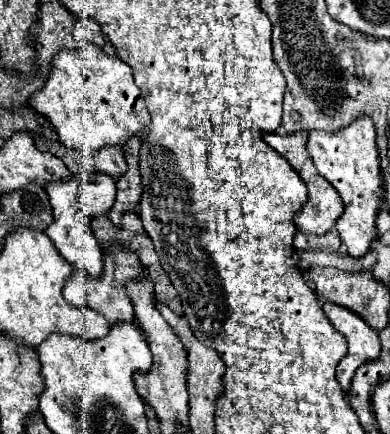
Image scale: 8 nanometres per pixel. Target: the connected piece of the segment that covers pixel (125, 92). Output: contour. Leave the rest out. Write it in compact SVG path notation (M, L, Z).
M86 42L86 46L82 46L82 48L56 52L56 56L52 58L50 74L48 74L42 90L38 90L30 96L30 106L52 122L52 126L58 134L58 140L64 146L76 148L84 156L90 156L94 150L98 150L102 146L110 146L110 144L122 146L130 136L144 138L148 124L150 124L150 116L148 116L144 98L132 78L132 68L118 56L108 56L100 46L96 46L92 42Z

